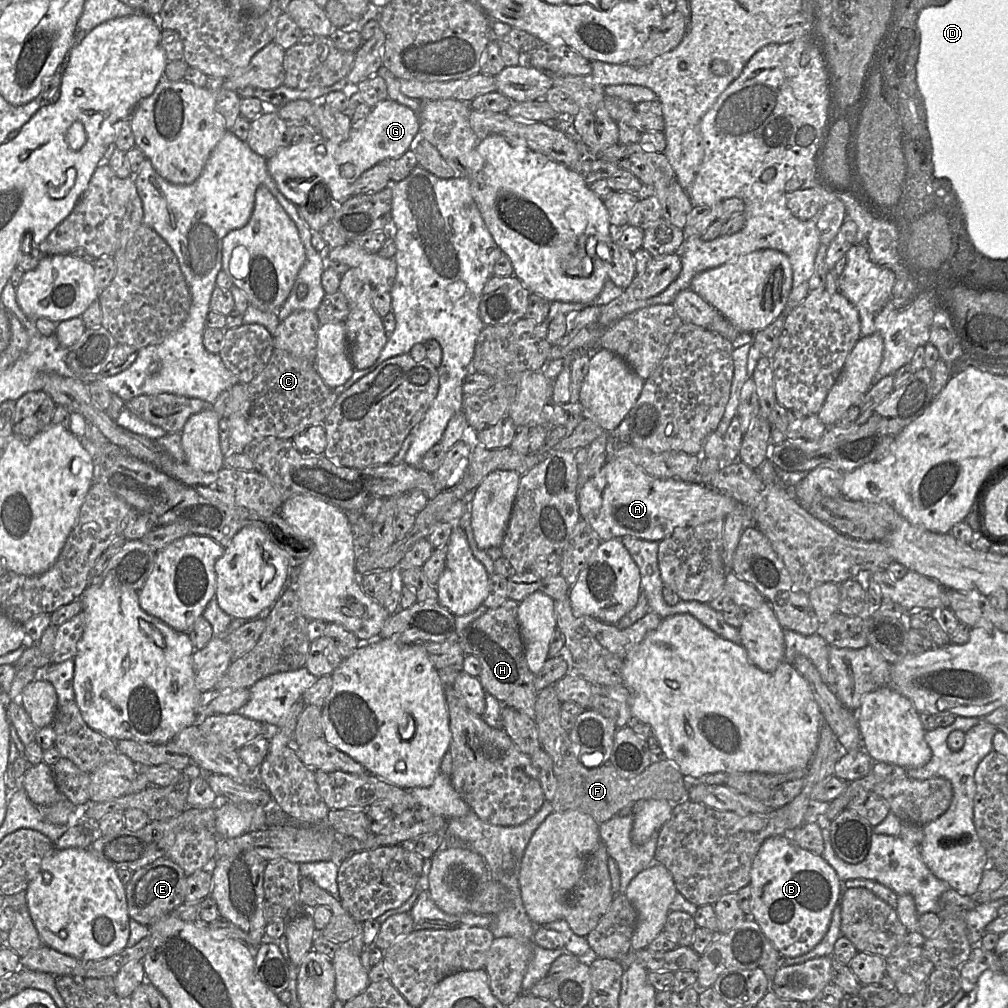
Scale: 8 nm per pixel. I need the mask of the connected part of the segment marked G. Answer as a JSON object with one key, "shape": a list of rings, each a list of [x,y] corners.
{"shape":[[[387,98],[373,106],[363,124],[352,128],[348,138],[340,144],[334,144],[323,137],[315,137],[309,142],[291,143],[267,159],[267,169],[278,190],[296,206],[306,205],[315,195],[328,196],[335,204],[340,204],[350,197],[350,186],[363,172],[385,160],[400,157],[412,149],[419,127],[416,112]]]}

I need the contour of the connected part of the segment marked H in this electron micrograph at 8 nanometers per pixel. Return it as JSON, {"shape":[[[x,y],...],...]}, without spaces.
{"shape":[[[507,599],[501,606],[488,609],[472,621],[459,637],[459,643],[466,655],[475,656],[481,664],[478,677],[486,693],[492,695],[503,706],[535,718],[535,701],[537,693],[534,688],[535,675],[529,670],[523,639],[518,623],[518,606],[520,602]]]}

